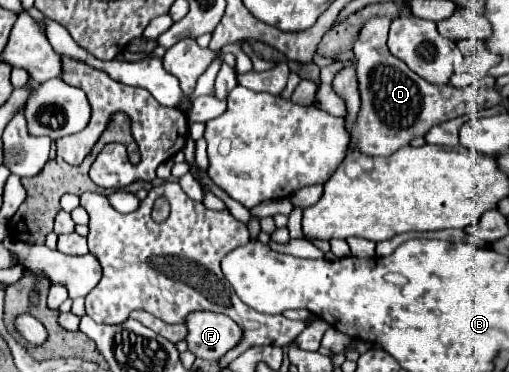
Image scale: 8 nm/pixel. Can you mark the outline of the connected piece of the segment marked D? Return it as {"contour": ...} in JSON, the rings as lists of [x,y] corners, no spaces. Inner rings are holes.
{"contour":[[[371,17],[363,25],[359,39],[355,41],[353,47],[357,57],[361,109],[351,131],[351,143],[355,143],[355,149],[347,147],[347,151],[359,151],[371,157],[375,155],[387,157],[397,149],[409,145],[411,139],[423,137],[433,125],[439,125],[443,121],[459,117],[459,113],[465,113],[463,89],[461,91],[449,89],[447,93],[447,85],[433,85],[425,81],[417,73],[413,73],[401,59],[389,53],[387,33],[391,21],[393,19],[387,17]],[[379,109],[383,109],[383,119]]]}

